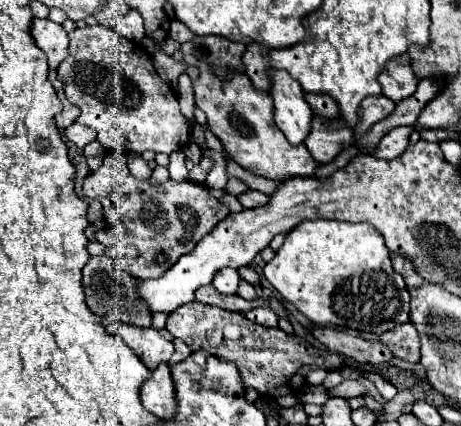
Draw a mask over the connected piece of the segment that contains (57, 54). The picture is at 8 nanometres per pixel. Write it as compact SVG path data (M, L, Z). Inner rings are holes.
M35 18L31 24L31 36L35 44L47 54L49 66L57 68L59 62L67 56L67 46L69 46L69 36L63 30L63 26L47 18L45 20Z

